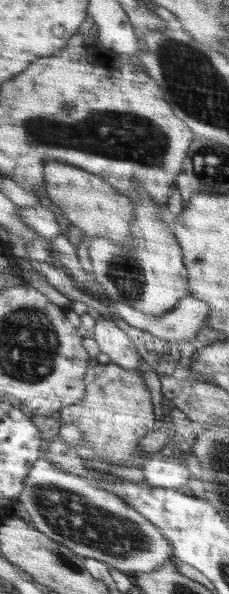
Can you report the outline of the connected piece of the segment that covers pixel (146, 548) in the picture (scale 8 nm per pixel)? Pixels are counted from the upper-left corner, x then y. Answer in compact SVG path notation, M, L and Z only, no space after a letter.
M43 456L32 467L32 471L28 473L28 479L25 479L24 483L24 489L18 503L30 515L30 524L52 541L68 547L76 555L81 555L85 559L97 559L110 568L114 567L114 569L119 569L130 576L136 573L147 574L158 566L163 566L168 558L176 560L168 540L159 532L159 527L148 521L129 503L120 499L118 495L92 485L82 477L53 467L49 462L44 461Z

